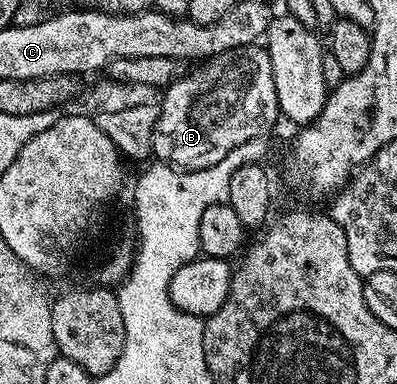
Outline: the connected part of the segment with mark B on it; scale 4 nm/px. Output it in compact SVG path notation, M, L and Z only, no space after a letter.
M263 44L244 45L221 57L211 58L197 69L200 69L197 73L189 72L183 79L163 90L158 123L152 136L155 160L185 171L214 167L214 163L218 163L218 159L226 159L234 147L242 147L242 143L250 139L265 136L269 132L267 129L282 117L275 93L270 55Z

